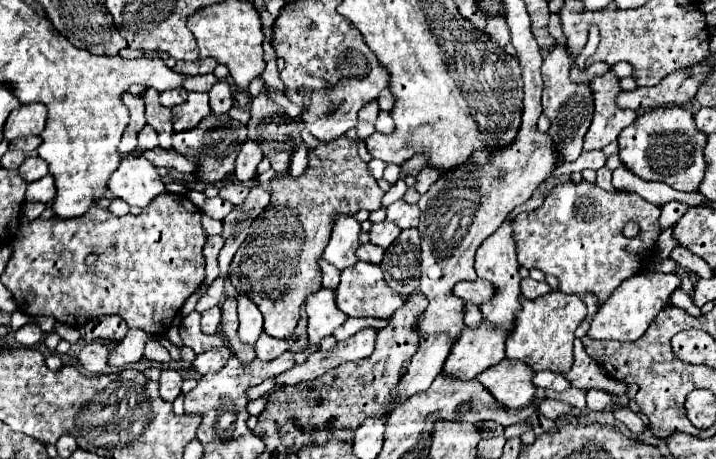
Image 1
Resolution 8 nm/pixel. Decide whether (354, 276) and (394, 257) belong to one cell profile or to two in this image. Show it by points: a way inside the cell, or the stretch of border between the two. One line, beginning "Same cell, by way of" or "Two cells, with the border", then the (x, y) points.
Two cells, with the border (379, 264), (384, 272), (384, 281), (396, 293), (405, 298)

